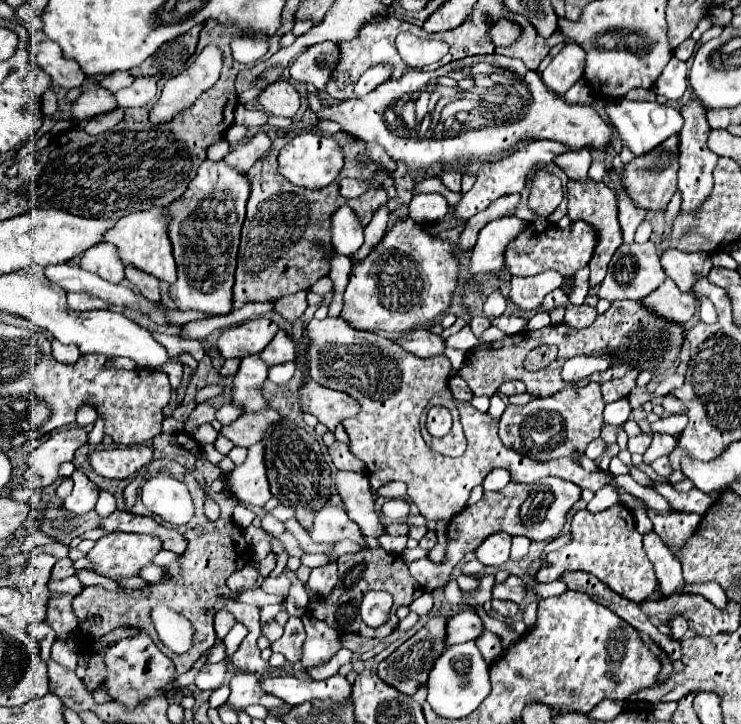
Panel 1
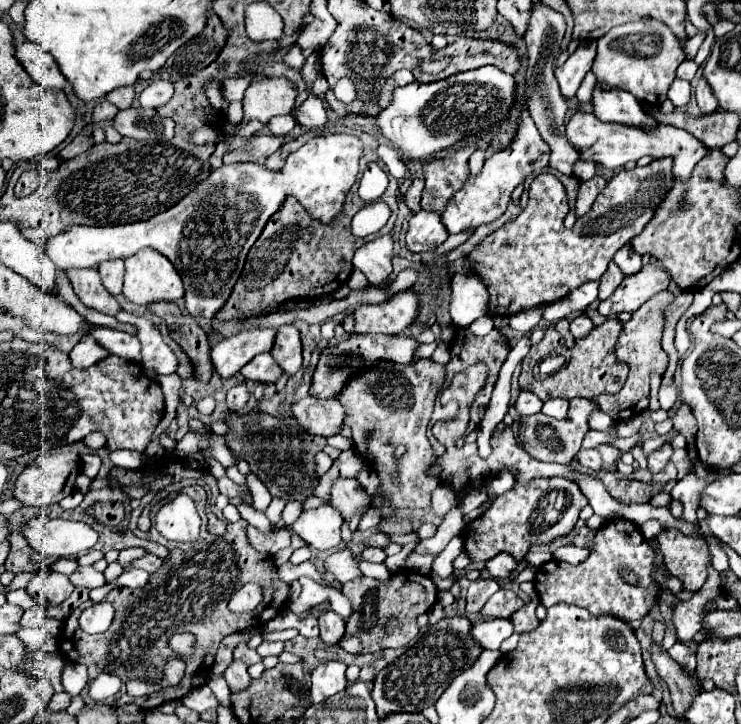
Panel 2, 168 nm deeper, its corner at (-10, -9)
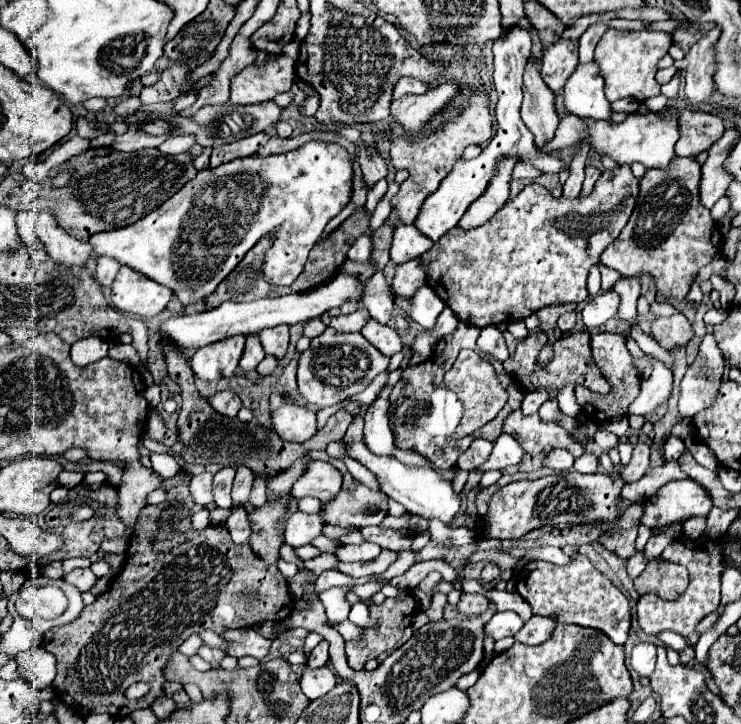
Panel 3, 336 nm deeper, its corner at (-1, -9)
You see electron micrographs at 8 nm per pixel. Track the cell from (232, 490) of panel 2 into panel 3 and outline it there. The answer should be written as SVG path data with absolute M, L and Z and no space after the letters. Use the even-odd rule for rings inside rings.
M201 472L195 474L191 480L191 494L195 498L195 504L213 504L213 474L211 472Z

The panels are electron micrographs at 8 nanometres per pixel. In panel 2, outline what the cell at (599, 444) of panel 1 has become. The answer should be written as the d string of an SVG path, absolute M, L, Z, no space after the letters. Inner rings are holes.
M580 448L580 452L576 454L576 460L578 460L580 466L584 466L584 468L588 468L592 472L598 472L600 466L602 466L598 450L584 450L584 448Z

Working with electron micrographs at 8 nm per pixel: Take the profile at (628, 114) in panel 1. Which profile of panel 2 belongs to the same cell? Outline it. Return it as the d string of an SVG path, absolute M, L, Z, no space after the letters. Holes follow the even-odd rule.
M596 82L594 86L592 108L594 108L594 116L600 118L602 122L618 122L646 130L652 130L656 126L656 120L642 110L640 102L632 98L632 94L608 86L604 82Z

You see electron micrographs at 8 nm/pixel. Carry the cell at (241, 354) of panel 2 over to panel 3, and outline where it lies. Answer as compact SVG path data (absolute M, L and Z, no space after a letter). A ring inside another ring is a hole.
M233 336L225 338L221 342L207 344L199 348L189 364L197 378L201 380L223 380L231 378L235 374L235 368L241 360L241 354L245 350L245 336Z

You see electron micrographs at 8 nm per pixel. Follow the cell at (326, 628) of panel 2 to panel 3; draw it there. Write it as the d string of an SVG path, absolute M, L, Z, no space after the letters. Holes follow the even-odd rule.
M321 640L321 642L319 642L319 644L313 648L311 658L309 658L309 664L311 664L311 666L315 666L315 668L323 666L323 664L329 660L327 650L329 650L329 642L327 642L327 640Z

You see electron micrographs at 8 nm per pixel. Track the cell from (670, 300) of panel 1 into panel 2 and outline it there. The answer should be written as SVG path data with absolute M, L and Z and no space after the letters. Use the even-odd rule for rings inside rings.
M664 290L660 294L656 294L654 298L650 298L644 306L640 306L640 310L636 310L632 314L632 320L622 324L622 332L620 338L616 342L616 356L626 362L630 366L628 372L628 380L624 384L624 388L618 394L600 394L596 398L592 398L592 402L598 404L598 408L602 412L606 412L616 424L624 422L628 418L634 418L638 414L642 414L648 408L648 394L650 394L650 370L656 370L656 374L664 374L666 366L668 366L668 356L660 346L662 340L662 328L664 328L664 316L662 310L674 300L674 296Z

